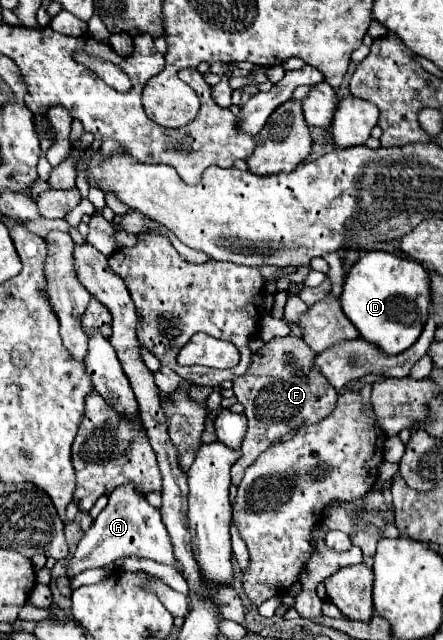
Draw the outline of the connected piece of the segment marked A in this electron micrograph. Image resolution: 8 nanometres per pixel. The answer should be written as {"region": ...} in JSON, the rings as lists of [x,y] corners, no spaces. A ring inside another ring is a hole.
{"region":[[[130,484],[118,486],[110,494],[108,506],[98,514],[92,528],[80,540],[72,560],[68,564],[68,574],[76,576],[86,568],[106,566],[106,564],[110,564],[110,562],[114,562],[118,558],[124,558],[124,556],[150,558],[154,562],[168,564],[168,566],[176,568],[182,574],[182,566],[178,564],[178,560],[176,560],[176,556],[172,552],[170,536],[166,532],[164,522],[160,520],[160,512],[156,508],[152,508],[142,494],[134,492],[134,486],[130,486]]]}

